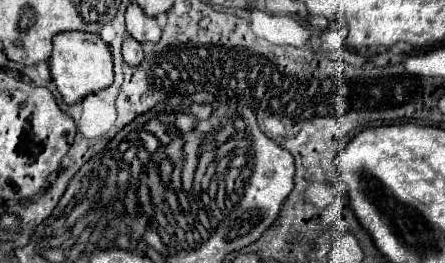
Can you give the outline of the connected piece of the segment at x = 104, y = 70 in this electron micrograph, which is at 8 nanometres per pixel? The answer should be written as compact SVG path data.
M87 32L57 34L53 38L53 54L49 58L49 70L65 104L75 104L85 96L105 90L113 84L113 58L109 46L99 38L99 34L87 34Z

